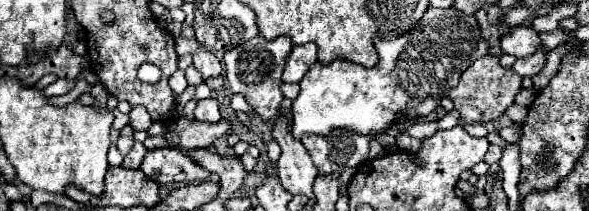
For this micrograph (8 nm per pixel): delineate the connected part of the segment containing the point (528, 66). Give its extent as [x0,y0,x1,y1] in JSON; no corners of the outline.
[511,48,545,76]

